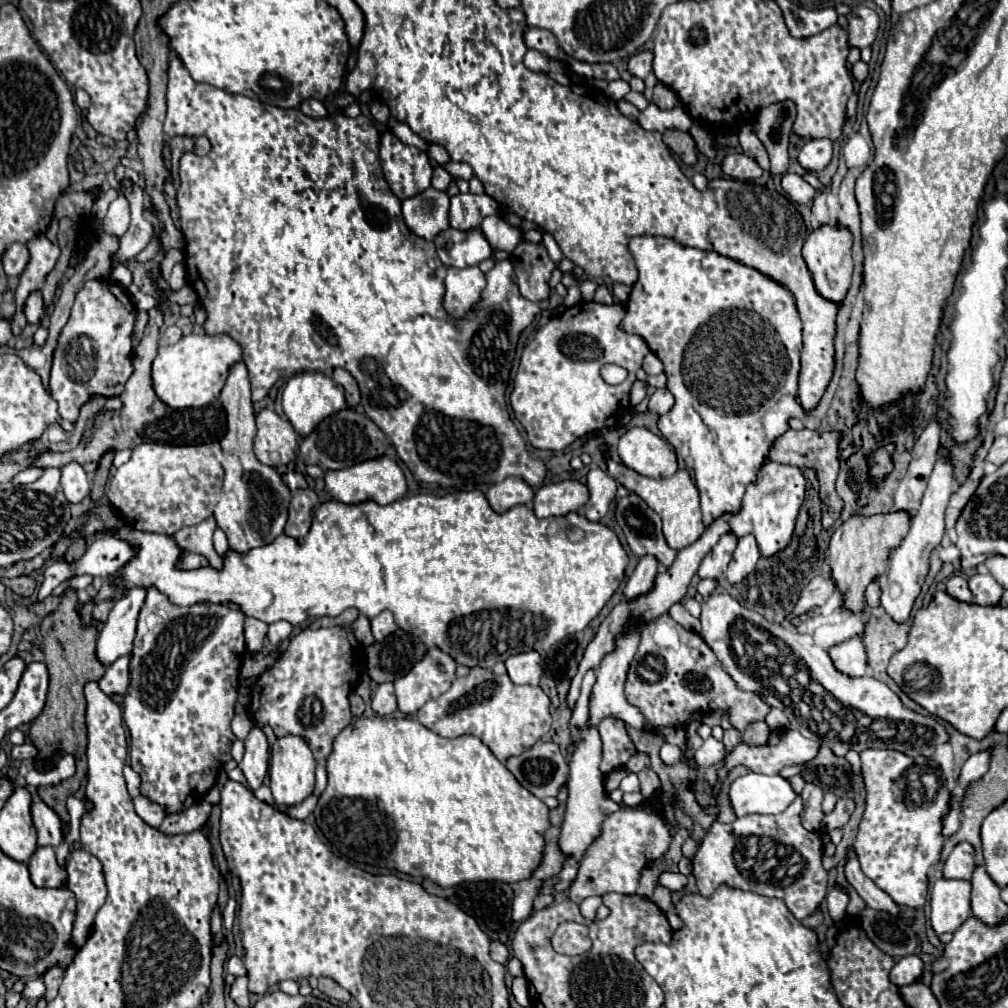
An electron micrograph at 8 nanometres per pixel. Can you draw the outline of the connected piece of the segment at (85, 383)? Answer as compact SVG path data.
M108 279L86 281L84 287L76 293L72 313L68 323L62 327L58 335L58 343L54 349L54 361L50 371L50 393L58 401L58 413L62 419L74 423L78 419L80 407L94 395L116 397L122 393L124 383L132 375L132 329L134 329L134 313L136 307L130 301L128 293Z

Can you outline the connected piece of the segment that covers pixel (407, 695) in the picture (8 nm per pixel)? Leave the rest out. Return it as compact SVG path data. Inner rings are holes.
M436 647L428 649L424 659L416 663L408 675L394 681L398 711L404 715L414 715L426 701L446 693L456 677L454 671L456 661L450 655Z

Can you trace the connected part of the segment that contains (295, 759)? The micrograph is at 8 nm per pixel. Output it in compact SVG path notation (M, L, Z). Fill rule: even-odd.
M288 735L278 739L272 747L272 759L270 759L270 789L274 801L278 805L292 807L310 797L314 791L314 767L316 767L314 755L302 737Z

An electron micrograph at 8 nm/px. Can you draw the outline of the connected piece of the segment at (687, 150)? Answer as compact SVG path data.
M668 129L664 131L664 143L672 153L676 153L684 165L694 165L696 163L696 147L694 139L686 131L678 129Z

